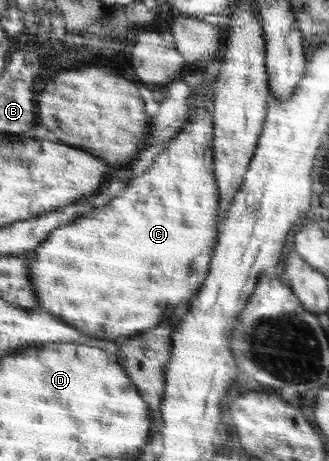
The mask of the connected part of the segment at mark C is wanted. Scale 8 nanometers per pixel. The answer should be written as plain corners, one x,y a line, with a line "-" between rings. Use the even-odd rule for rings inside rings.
207,66
205,69
201,82
185,79
192,96
188,121
149,169
129,180
120,194
105,206
55,228
33,252
27,251
39,309
48,310
55,318
89,336
123,341
161,324
173,316
177,306
182,302
192,302
200,291
210,269
223,213
219,208
213,170
212,115
206,107
208,92
205,87
212,79
212,69

